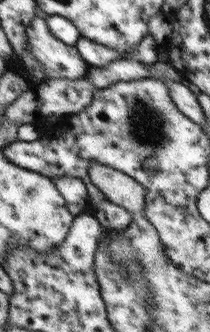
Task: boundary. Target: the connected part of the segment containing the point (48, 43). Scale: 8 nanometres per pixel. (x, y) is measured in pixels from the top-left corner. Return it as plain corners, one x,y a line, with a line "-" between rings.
45,16
31,20
27,28
27,49
45,67
48,78
81,78
88,72
89,64
81,57
75,45
67,45
57,39
47,28

